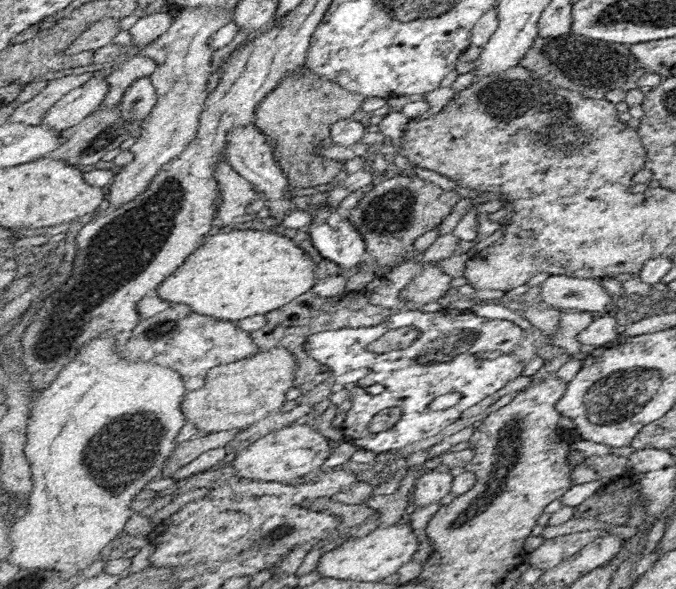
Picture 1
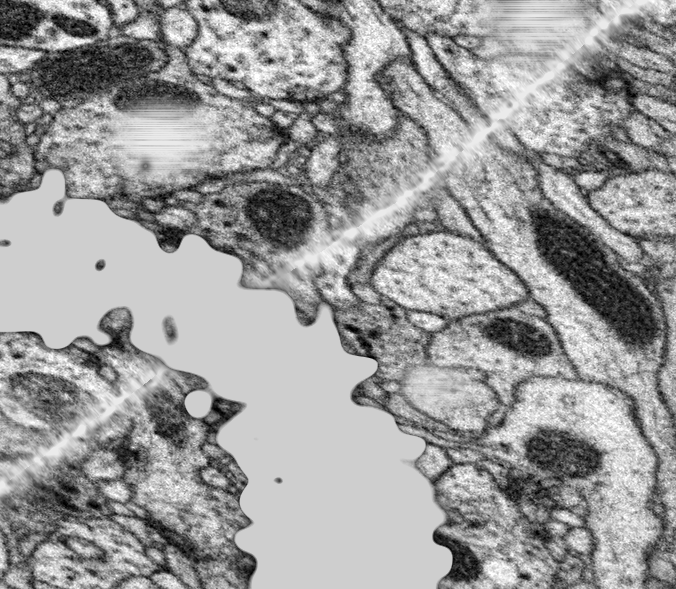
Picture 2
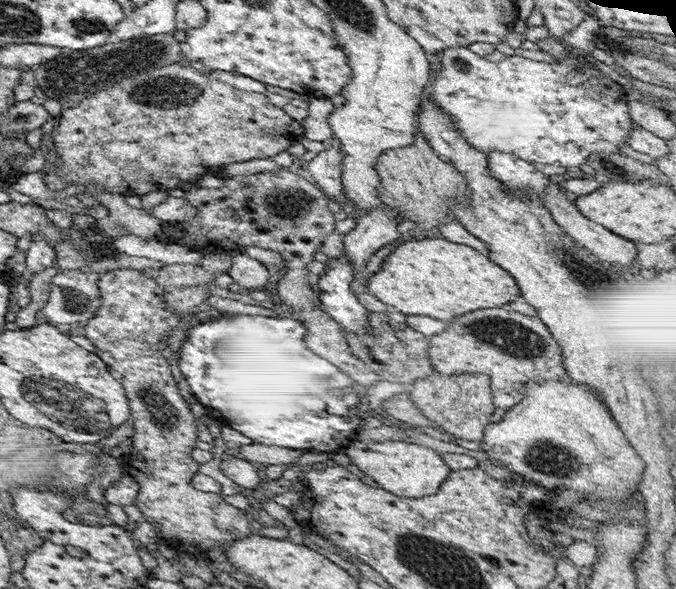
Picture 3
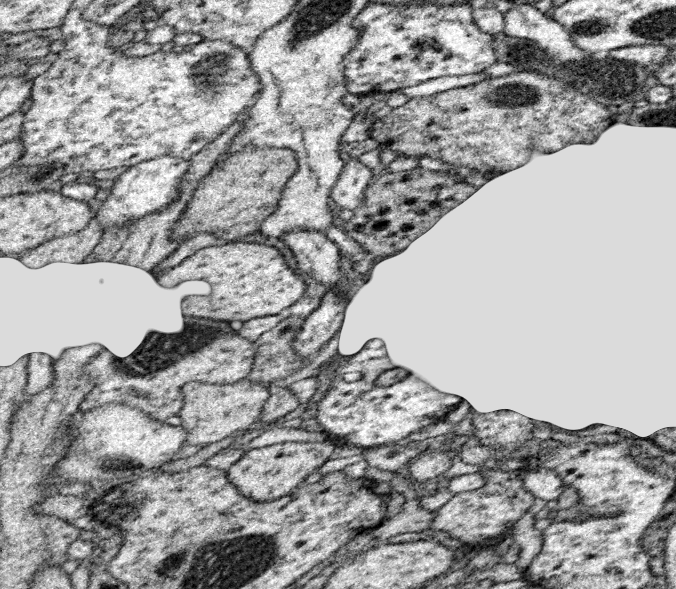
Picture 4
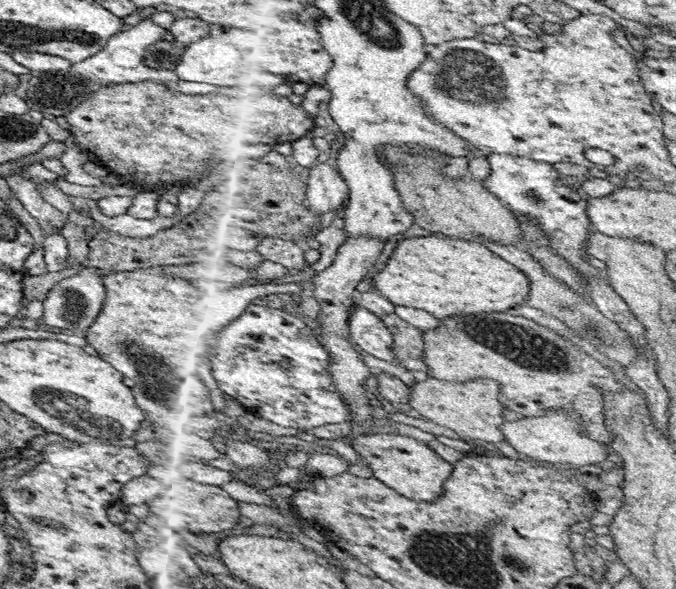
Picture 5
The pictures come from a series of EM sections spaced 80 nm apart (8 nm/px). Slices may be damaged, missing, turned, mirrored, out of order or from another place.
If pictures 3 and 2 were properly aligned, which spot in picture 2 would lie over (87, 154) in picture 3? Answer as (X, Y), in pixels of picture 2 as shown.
(83, 156)

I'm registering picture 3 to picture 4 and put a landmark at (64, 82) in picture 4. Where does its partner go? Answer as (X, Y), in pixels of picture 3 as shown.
(600, 83)

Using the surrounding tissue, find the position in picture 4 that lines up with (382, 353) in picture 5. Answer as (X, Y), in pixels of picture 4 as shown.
(294, 361)

